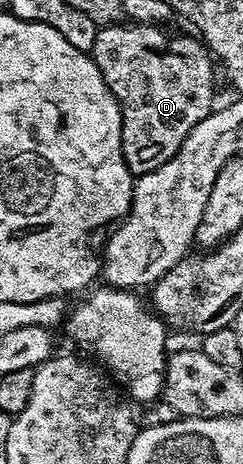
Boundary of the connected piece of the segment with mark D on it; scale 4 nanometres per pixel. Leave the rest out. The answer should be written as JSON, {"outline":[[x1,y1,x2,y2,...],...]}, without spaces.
{"outline":[[124,22,112,27,100,28,95,37,91,52,107,89,117,98,121,110,121,148,127,169,134,177,140,177,159,169,187,141,187,133,203,121,214,110,213,103,213,63,214,56,200,38,192,34,181,35,177,39,177,48,169,47,169,39,160,26,126,25]]}

